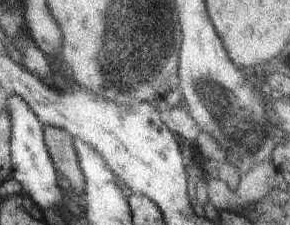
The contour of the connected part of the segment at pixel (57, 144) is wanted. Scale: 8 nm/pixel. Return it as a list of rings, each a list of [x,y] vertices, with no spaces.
[[[50,125],[43,126],[43,135],[57,175],[70,181],[71,191],[78,194],[84,192],[85,177],[76,153],[74,138],[63,129]]]

